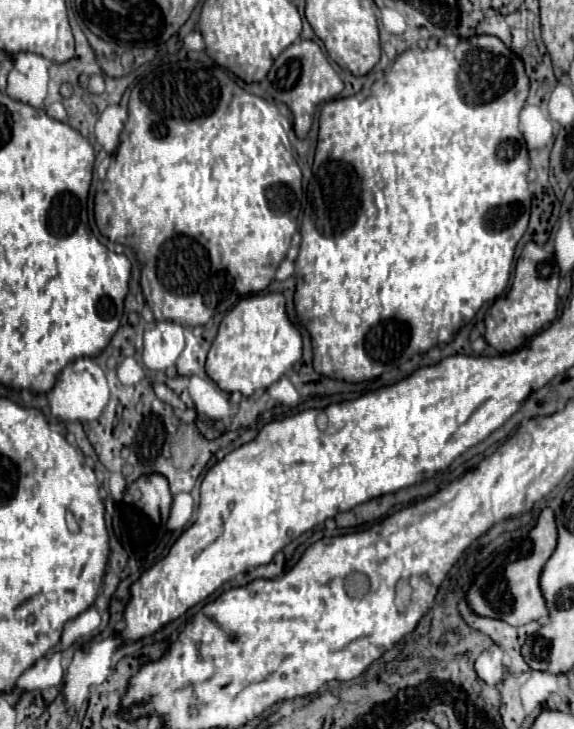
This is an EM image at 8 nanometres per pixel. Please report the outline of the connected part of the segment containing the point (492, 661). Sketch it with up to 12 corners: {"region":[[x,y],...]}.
{"region":[[495,643],[475,661],[487,685],[497,685],[505,671],[503,649]]}

